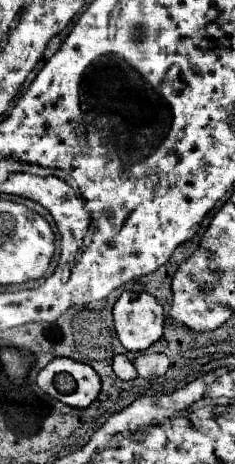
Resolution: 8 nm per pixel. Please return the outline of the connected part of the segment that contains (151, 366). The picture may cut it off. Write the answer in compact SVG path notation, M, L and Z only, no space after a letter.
M140 354L138 358L132 360L138 376L142 378L154 378L162 376L168 370L168 356L166 354Z

